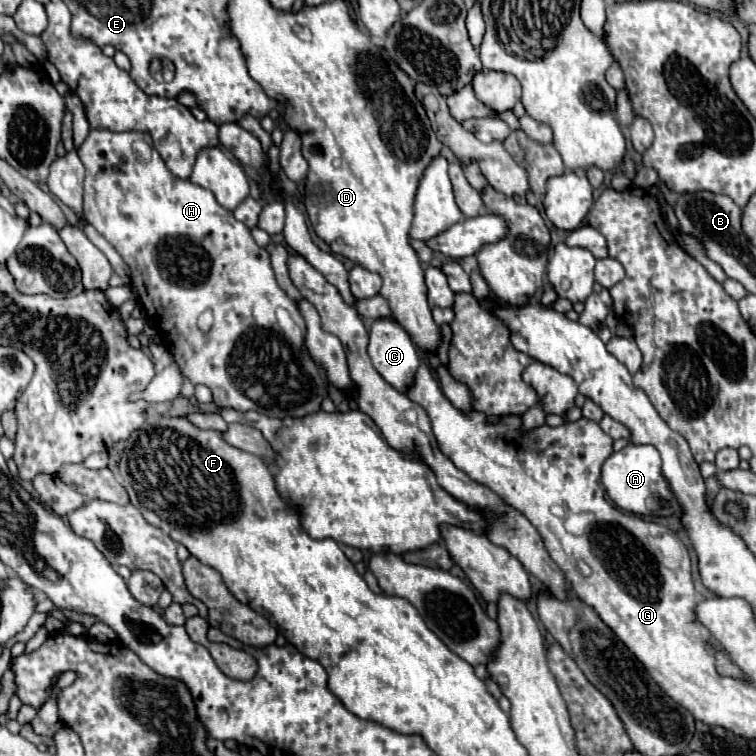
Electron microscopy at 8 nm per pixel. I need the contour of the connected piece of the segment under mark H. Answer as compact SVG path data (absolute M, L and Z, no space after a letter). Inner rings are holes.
M109 129L89 131L79 147L79 159L85 165L83 213L131 267L131 283L137 291L137 301L143 307L145 317L155 317L155 327L165 333L169 351L183 375L193 385L207 385L213 393L215 405L219 407L257 411L277 419L301 419L321 411L329 379L313 361L305 345L293 345L277 325L275 309L285 307L291 311L295 323L305 331L295 301L277 285L269 253L253 241L251 231L243 223L237 223L229 209L223 209L215 201L211 191L191 183L189 179L175 177L155 149L149 163L139 163L131 147L135 139L147 139L151 143L147 133L115 133ZM205 309L213 315L209 333L203 333L195 325Z

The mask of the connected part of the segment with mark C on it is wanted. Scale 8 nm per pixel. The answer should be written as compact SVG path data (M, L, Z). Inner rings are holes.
M379 319L373 323L369 333L369 357L373 361L373 367L379 371L379 375L399 393L407 393L409 387L415 381L415 373L421 365L421 357L409 337L409 333L393 319Z

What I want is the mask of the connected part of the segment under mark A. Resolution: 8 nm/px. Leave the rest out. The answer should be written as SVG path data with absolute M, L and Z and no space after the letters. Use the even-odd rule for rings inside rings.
M629 443L619 453L613 453L601 469L601 481L611 501L629 513L645 517L671 517L681 513L681 505L673 495L667 479L661 473L661 457L655 447Z

